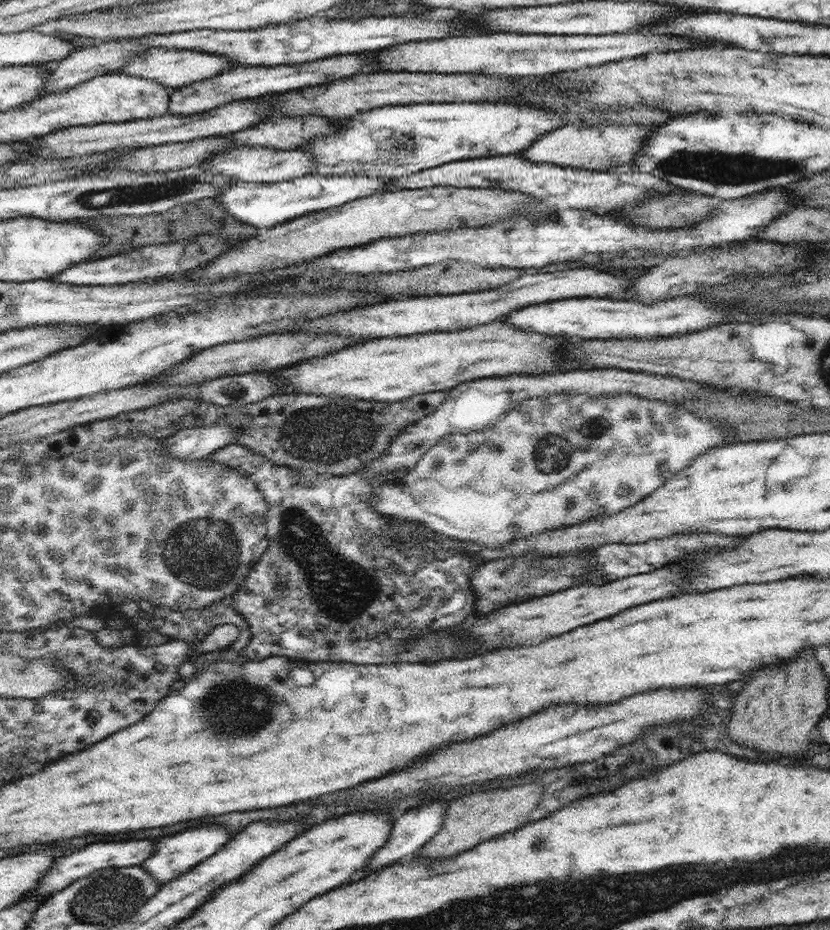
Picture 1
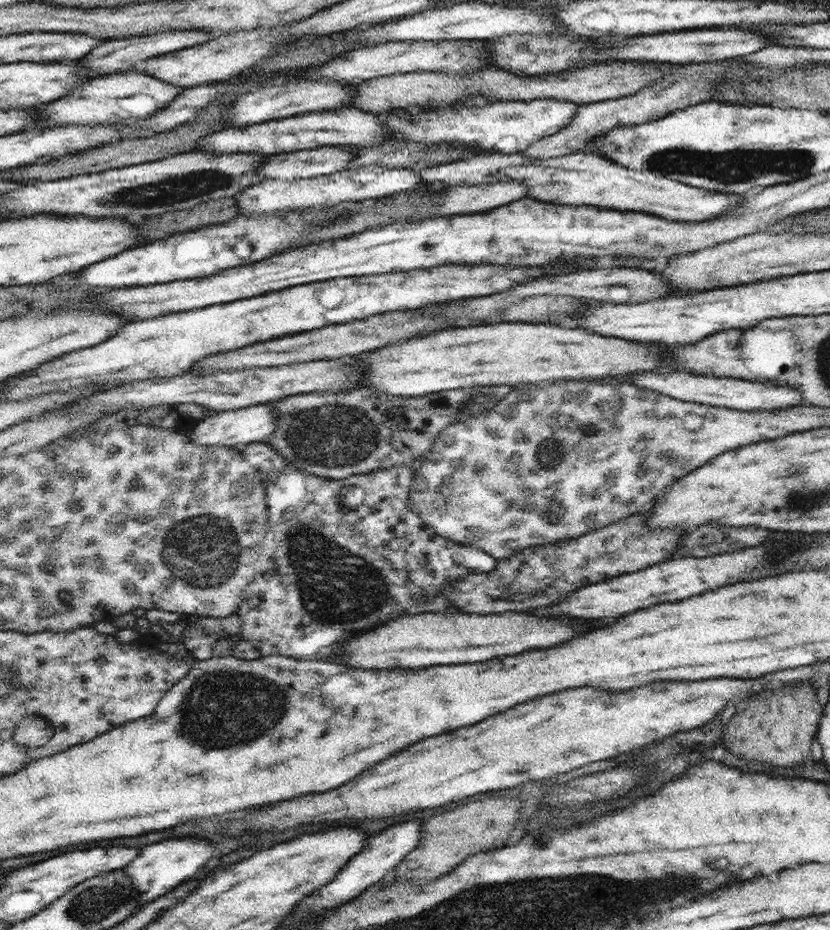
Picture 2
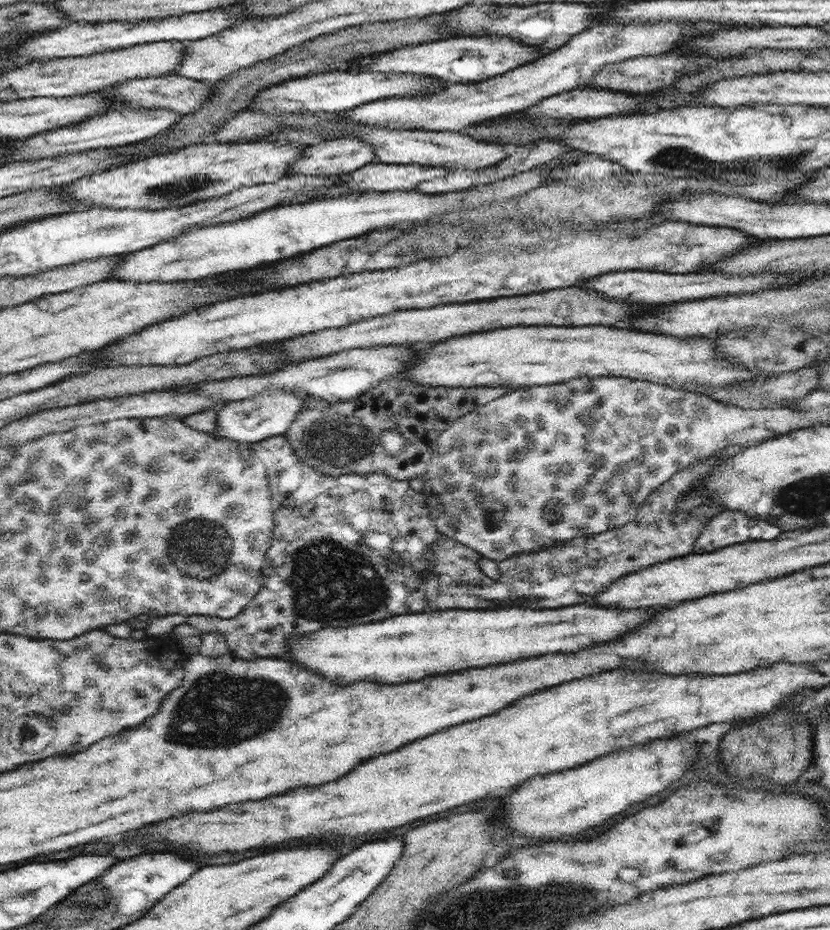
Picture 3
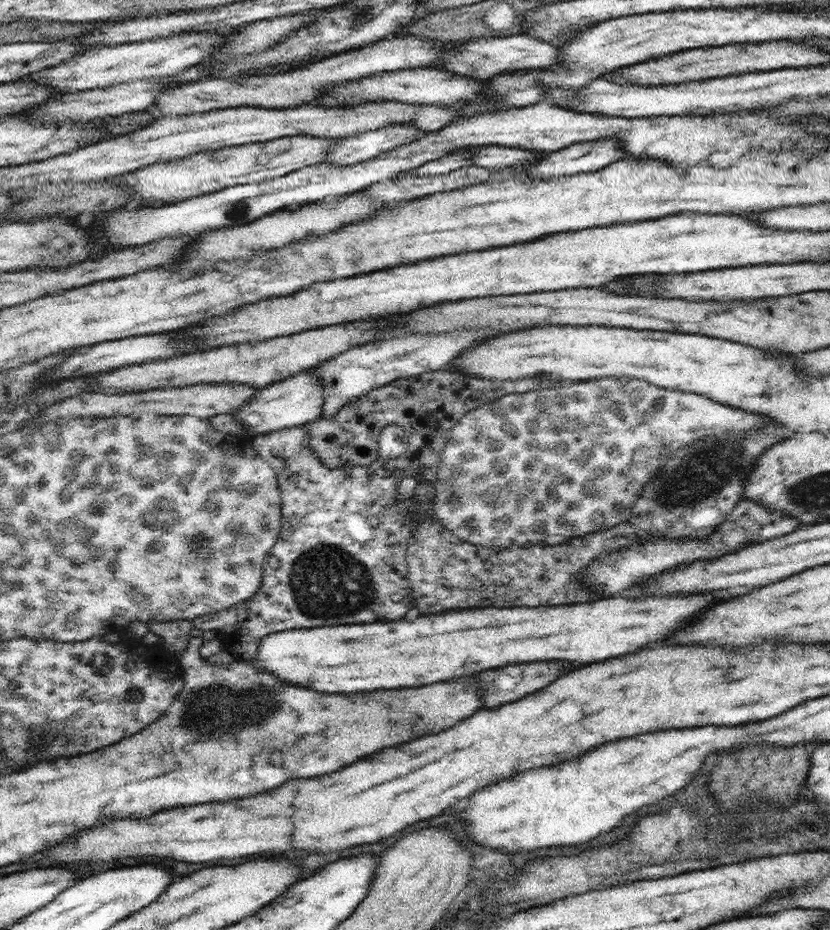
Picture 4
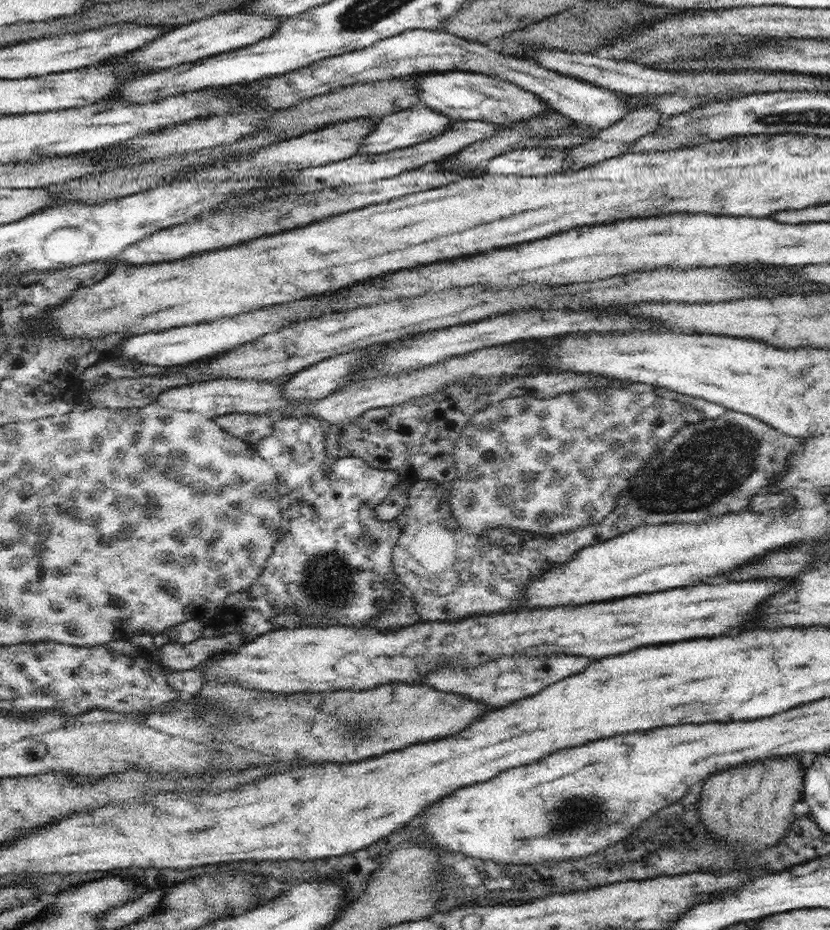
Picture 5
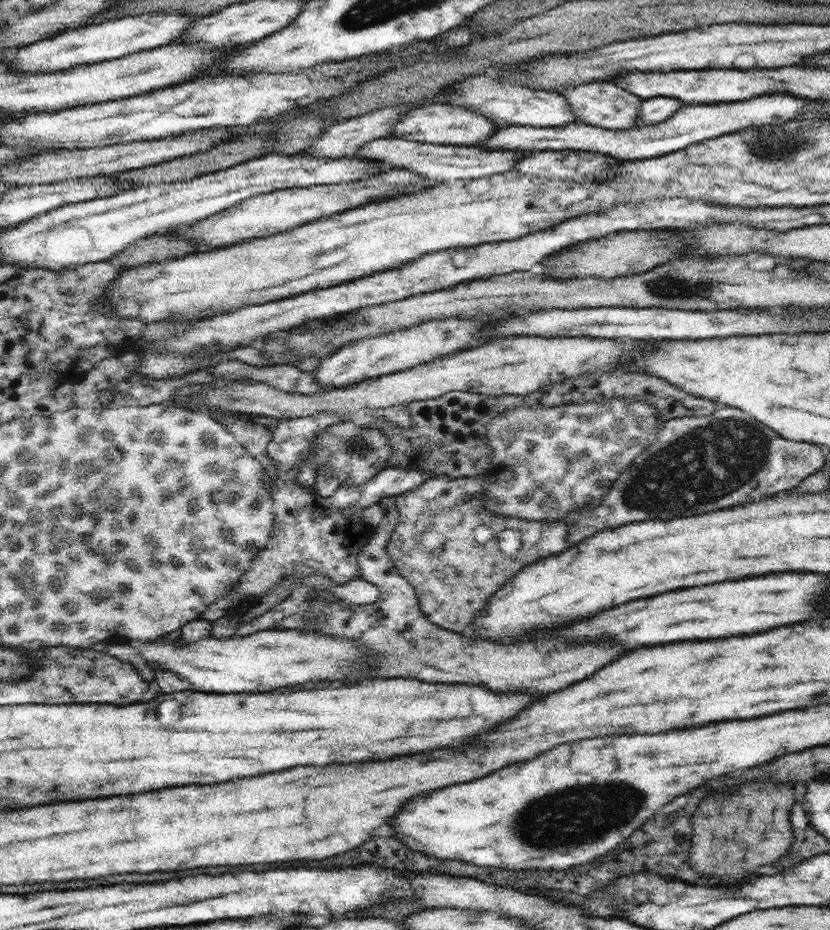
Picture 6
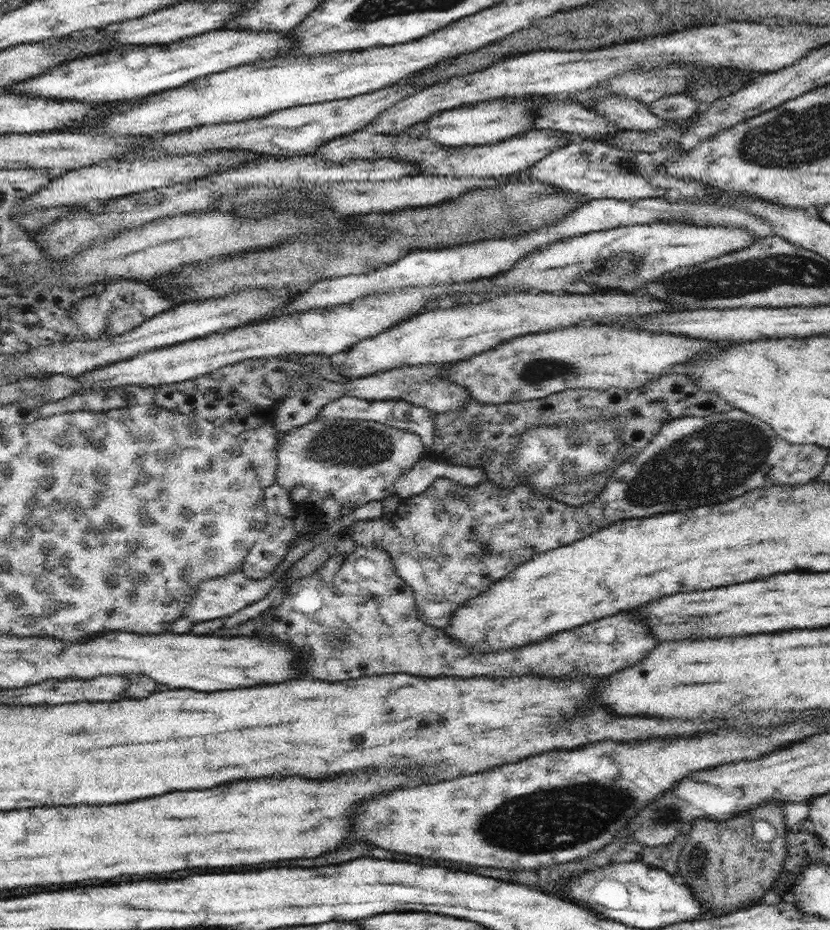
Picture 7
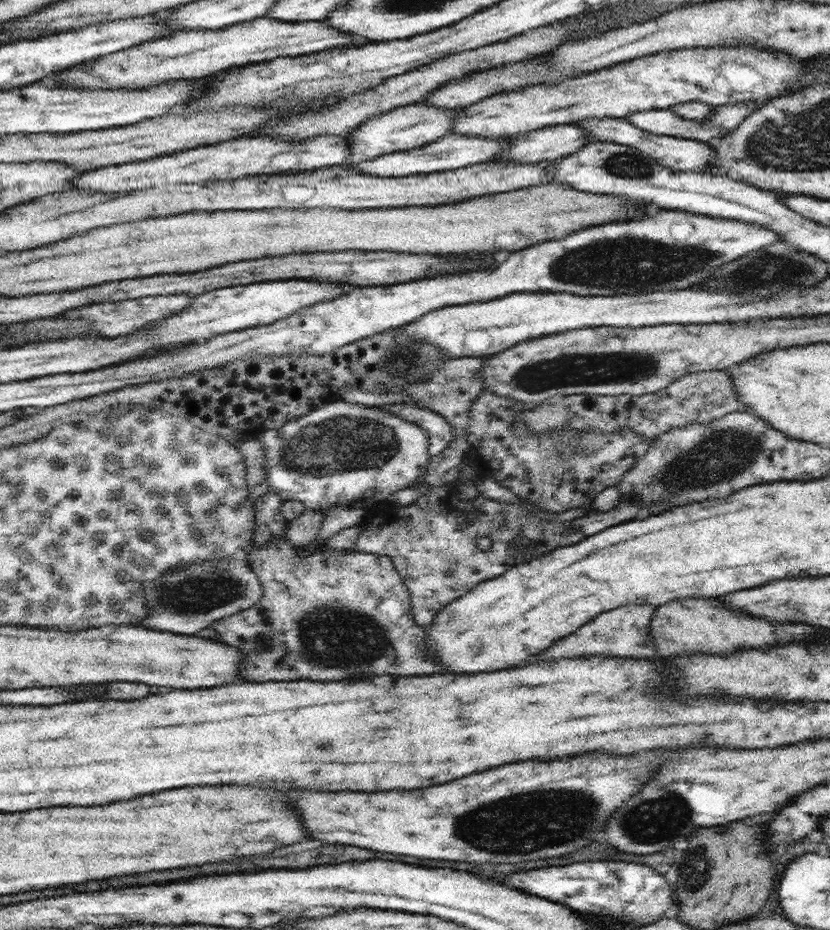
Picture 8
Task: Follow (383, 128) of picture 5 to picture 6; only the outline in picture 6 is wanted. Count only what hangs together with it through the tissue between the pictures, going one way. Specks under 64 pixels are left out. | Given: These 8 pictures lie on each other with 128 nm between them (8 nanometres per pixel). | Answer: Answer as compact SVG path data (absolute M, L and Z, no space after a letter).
M421 104L411 108L402 119L392 127L388 134L391 140L417 141L434 145L482 145L498 128L492 120L486 118L482 112L474 112L471 109L444 104Z

